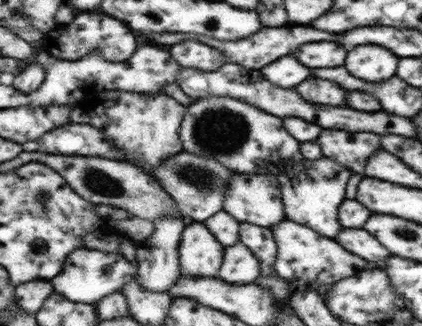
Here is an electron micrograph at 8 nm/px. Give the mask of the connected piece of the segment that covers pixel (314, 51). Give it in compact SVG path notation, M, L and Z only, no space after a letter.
M311 42L295 50L295 58L309 68L335 68L345 64L347 50L335 42Z

